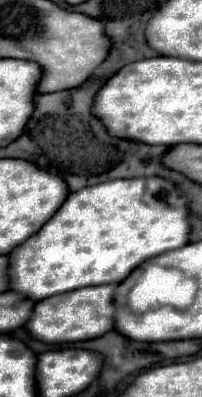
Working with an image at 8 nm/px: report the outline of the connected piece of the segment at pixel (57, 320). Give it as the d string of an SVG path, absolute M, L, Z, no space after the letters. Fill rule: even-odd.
M96 285L76 289L72 293L62 293L56 297L46 297L38 301L26 327L28 331L44 343L76 343L102 337L104 333L114 329L114 305L112 297L118 285Z

